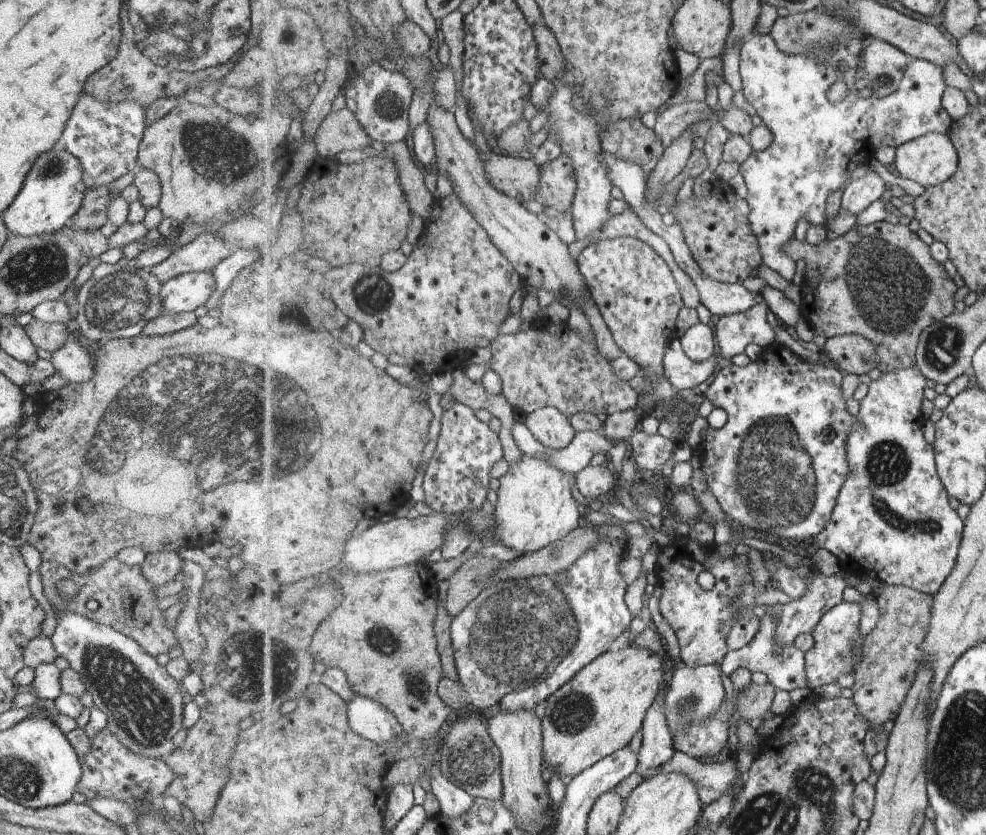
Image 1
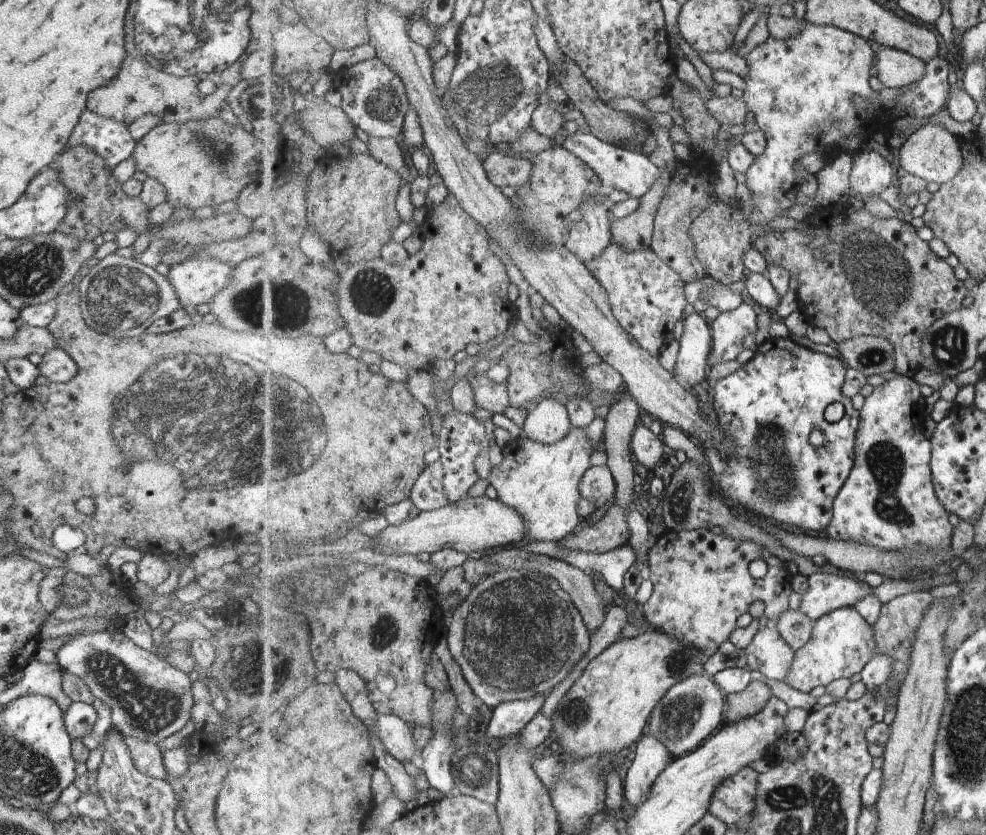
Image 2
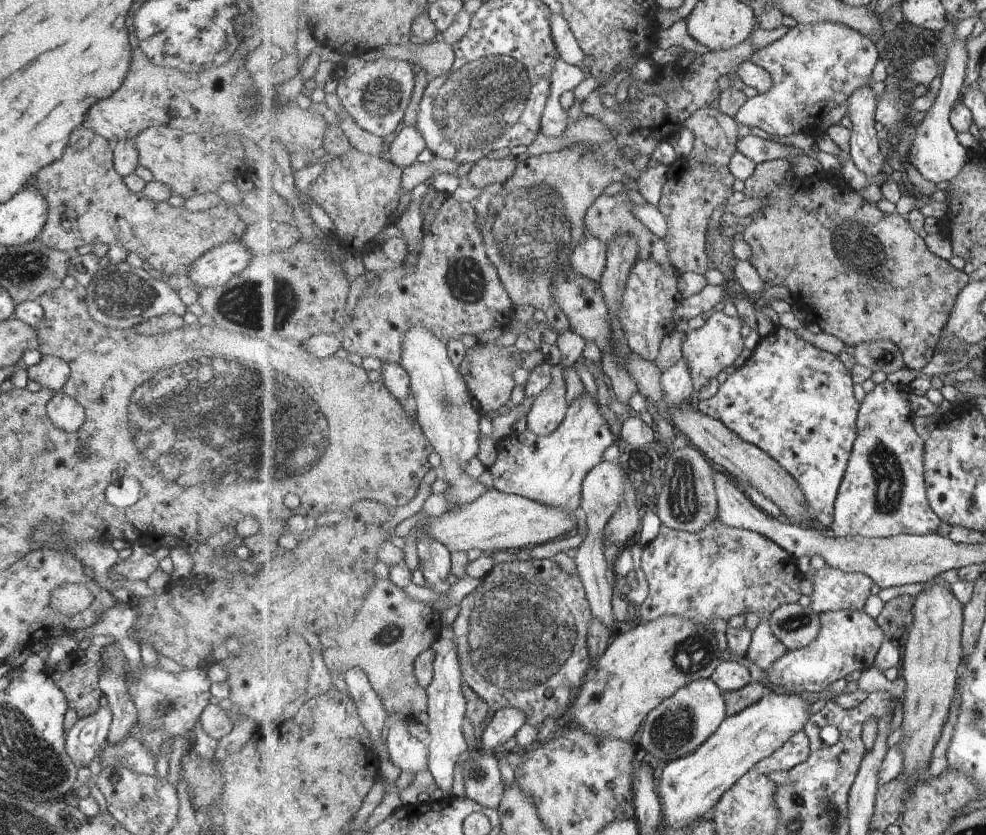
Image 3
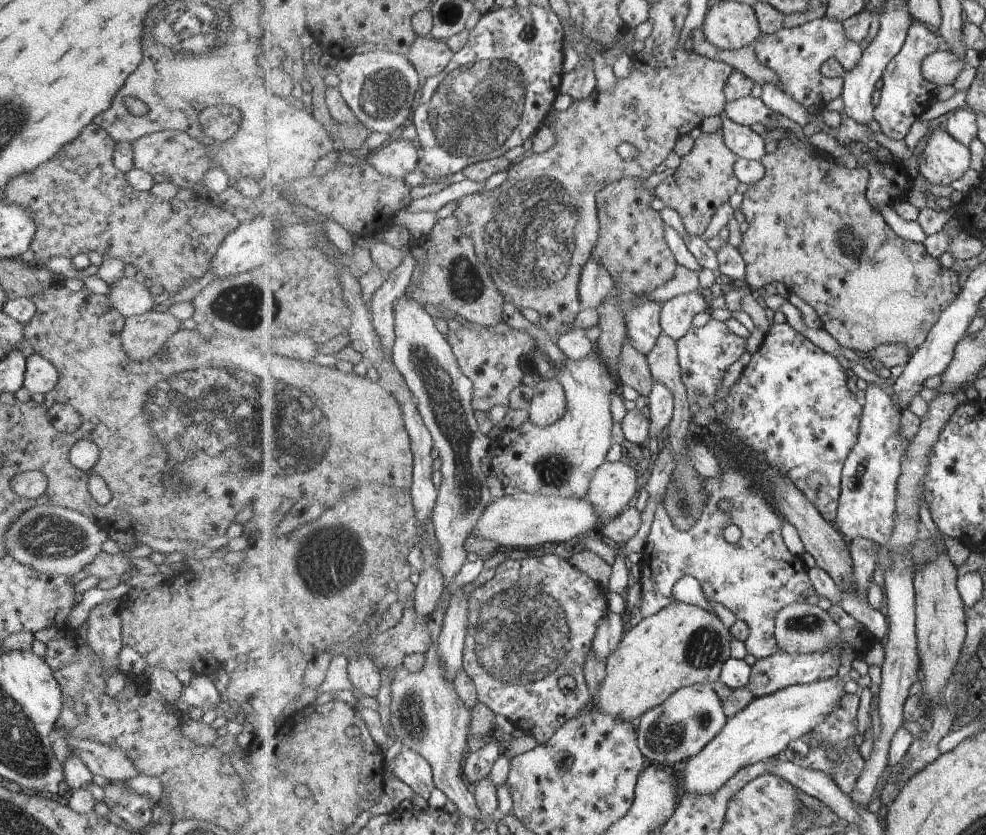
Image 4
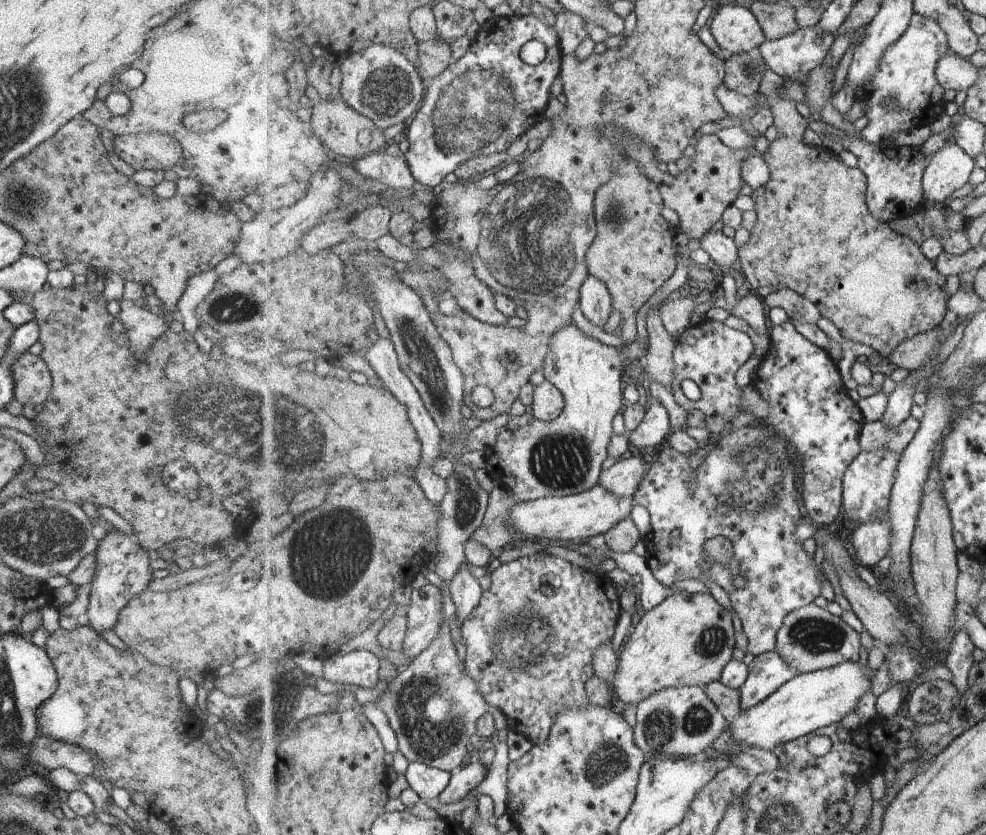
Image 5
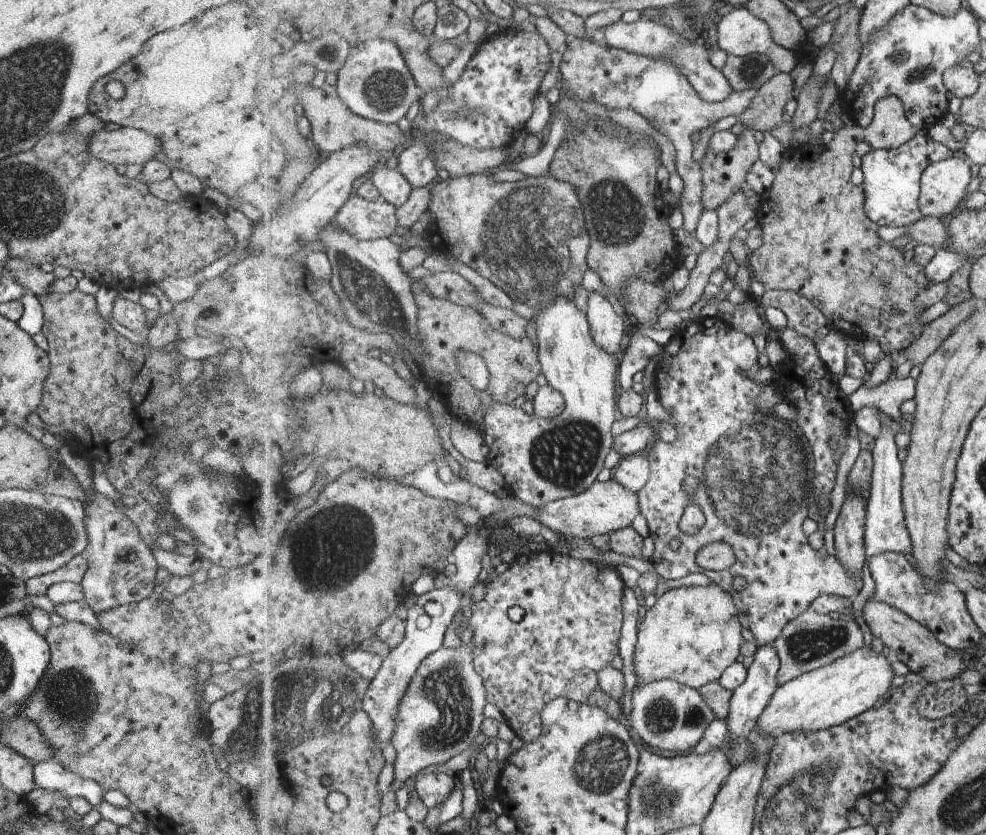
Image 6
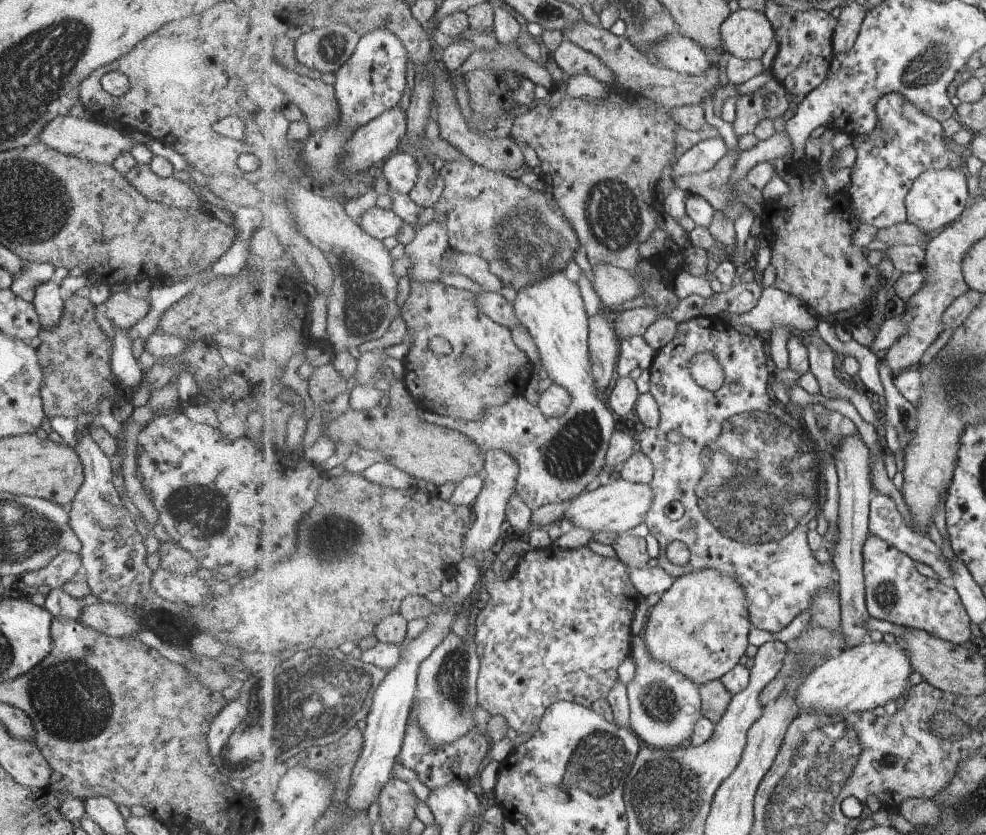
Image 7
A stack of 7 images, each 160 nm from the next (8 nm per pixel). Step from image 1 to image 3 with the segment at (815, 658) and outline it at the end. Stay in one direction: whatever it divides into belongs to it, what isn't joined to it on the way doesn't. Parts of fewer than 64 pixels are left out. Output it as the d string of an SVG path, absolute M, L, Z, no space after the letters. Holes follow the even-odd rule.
M827 611L820 614L822 622L819 636L808 646L802 649L788 650L781 658L778 658L764 673L768 684L781 686L789 693L821 692L831 686L833 682L841 678L849 680L850 674L855 670L863 672L874 666L876 656L879 654L882 644L887 639L882 626L870 614L865 611Z

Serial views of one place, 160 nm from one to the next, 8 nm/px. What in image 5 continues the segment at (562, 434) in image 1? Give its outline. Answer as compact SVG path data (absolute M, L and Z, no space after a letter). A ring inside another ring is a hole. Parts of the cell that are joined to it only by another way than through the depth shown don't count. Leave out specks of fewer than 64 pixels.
M545 380L534 392L533 414L542 421L552 421L561 416L566 400L560 388Z

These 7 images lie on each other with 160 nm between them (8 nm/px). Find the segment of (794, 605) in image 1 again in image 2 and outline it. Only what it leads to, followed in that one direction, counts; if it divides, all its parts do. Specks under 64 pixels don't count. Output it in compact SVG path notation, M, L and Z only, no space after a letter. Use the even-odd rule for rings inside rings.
M815 572L808 576L808 588L802 595L799 611L817 622L822 616L843 607L853 607L873 590L855 577Z

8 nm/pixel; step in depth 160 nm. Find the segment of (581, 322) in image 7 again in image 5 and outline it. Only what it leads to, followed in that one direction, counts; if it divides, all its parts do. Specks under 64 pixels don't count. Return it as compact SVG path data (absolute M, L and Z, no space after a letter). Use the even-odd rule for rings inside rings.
M575 323L566 324L550 336L542 372L564 394L566 407L561 416L547 422L526 412L512 416L510 424L501 429L498 441L485 451L492 475L499 476L499 483L508 486L517 500L566 497L599 484L614 434L613 420L626 407L623 388L627 366L631 359L645 356L645 346L638 341L615 348L590 338Z

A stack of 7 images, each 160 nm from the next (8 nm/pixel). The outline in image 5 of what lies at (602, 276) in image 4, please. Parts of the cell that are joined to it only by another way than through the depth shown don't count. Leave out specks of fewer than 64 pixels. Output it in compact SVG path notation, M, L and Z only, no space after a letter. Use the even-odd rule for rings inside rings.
M590 275L580 291L580 310L585 318L602 330L607 326L613 308L612 296L607 285Z

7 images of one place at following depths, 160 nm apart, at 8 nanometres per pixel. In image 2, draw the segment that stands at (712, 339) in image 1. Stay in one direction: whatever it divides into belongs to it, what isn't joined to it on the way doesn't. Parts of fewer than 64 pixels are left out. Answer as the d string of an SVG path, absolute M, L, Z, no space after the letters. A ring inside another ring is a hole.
M691 313L685 320L680 353L673 374L682 386L691 389L704 385L710 370L708 358L712 347L712 327L701 313Z

